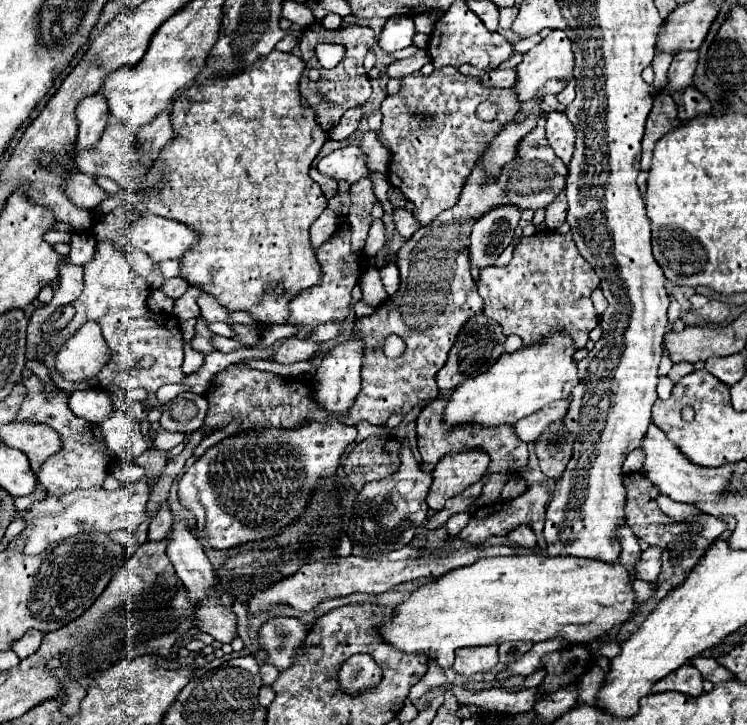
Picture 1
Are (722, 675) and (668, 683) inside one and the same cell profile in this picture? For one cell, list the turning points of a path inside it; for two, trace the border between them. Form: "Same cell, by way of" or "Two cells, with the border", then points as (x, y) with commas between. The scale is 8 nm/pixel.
Two cells, with the border (692, 664), (700, 671), (703, 681)

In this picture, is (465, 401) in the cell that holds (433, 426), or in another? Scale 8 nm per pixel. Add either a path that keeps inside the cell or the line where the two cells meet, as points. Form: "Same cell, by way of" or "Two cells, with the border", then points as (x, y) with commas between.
Two cells, with the border (447, 397), (447, 404), (442, 416), (447, 429), (453, 430), (461, 425), (473, 423), (484, 428), (504, 424), (513, 425)

